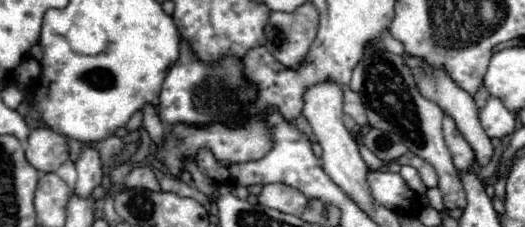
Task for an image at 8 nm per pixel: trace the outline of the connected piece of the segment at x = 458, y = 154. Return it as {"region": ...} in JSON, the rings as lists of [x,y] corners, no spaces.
{"region":[[[444,116],[442,130],[444,130],[446,146],[450,148],[450,154],[452,154],[454,166],[456,166],[460,172],[472,170],[474,152],[472,152],[470,144],[466,144],[466,138],[460,134],[460,130],[458,130],[456,124],[454,124],[454,120],[450,120],[450,116]]]}

